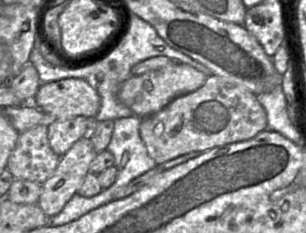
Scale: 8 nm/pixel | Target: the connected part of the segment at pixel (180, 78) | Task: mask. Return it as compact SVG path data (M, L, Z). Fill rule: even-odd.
M174 63L157 71L131 76L120 84L117 98L132 111L133 115L146 118L162 110L173 99L198 90L204 85L206 79L207 76L204 73L192 66Z

